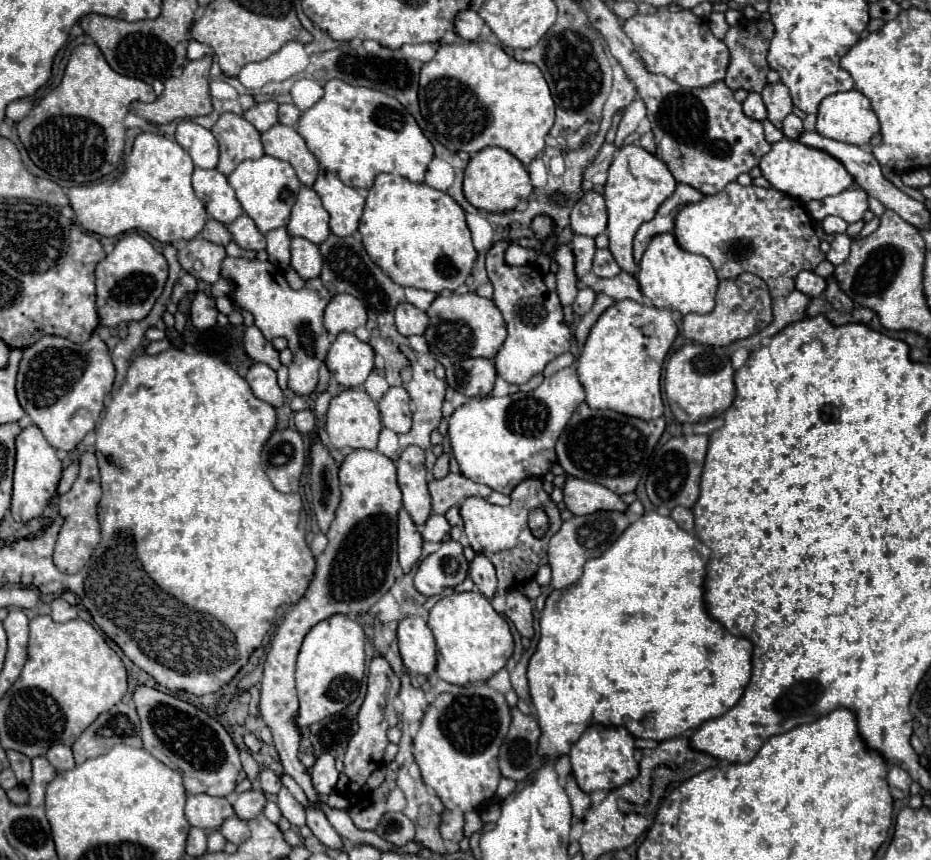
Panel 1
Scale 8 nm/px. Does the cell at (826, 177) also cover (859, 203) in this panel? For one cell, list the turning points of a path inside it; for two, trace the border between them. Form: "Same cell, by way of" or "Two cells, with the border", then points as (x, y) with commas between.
Two cells, with the border (805, 204), (808, 201), (838, 195), (838, 193), (842, 193), (842, 191), (856, 185)

